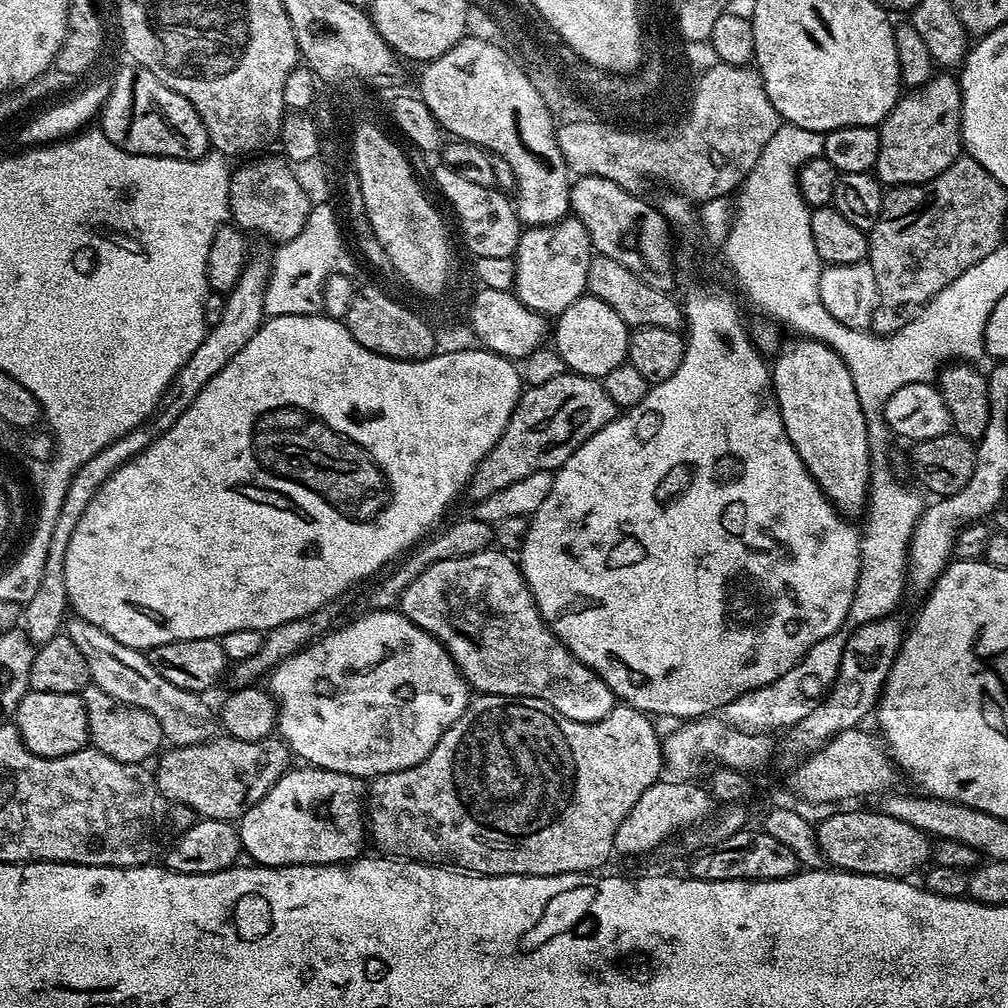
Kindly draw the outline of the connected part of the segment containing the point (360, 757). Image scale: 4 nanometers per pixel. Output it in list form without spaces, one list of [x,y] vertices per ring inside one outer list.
[[[368,610],[365,616],[352,620],[349,624],[341,623],[331,631],[312,641],[307,648],[295,652],[272,669],[266,684],[276,702],[276,722],[279,739],[288,745],[293,753],[301,756],[301,761],[317,768],[325,768],[331,772],[341,772],[347,776],[375,778],[382,774],[390,774],[398,770],[406,770],[410,766],[418,766],[438,746],[438,738],[468,709],[470,689],[464,681],[464,676],[458,666],[452,661],[452,655],[446,651],[443,644],[438,643],[426,630],[422,630],[410,618],[406,618],[399,610]]]

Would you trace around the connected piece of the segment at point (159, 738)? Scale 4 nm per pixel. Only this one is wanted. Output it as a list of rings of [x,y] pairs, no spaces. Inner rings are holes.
[[[89,683],[82,695],[86,706],[88,739],[96,751],[123,764],[144,764],[161,751],[165,739],[162,726],[158,726],[158,718],[154,718],[154,714],[146,714],[146,710],[131,708],[128,704],[110,698],[110,694],[106,694],[106,690],[97,684]]]

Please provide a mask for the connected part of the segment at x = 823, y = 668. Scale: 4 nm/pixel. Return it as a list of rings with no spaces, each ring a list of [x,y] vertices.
[[[843,631],[835,632],[830,638],[818,642],[800,659],[800,662],[786,670],[782,678],[770,682],[761,688],[744,692],[734,702],[730,702],[722,709],[722,719],[732,727],[743,732],[771,733],[771,728],[783,730],[797,724],[804,717],[804,680],[824,680],[830,682],[840,670],[840,659],[846,636]]]

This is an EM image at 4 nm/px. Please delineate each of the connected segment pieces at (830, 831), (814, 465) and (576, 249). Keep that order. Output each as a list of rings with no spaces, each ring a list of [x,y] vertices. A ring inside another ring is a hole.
[[[836,812],[815,825],[820,855],[833,869],[860,872],[863,876],[907,877],[915,868],[923,869],[930,860],[930,840],[925,832],[898,822],[884,812]]]
[[[796,338],[793,344],[785,343],[779,349],[776,361],[771,361],[772,389],[776,391],[776,401],[786,434],[798,450],[798,458],[806,470],[816,479],[816,484],[823,490],[824,497],[832,507],[845,517],[852,518],[855,512],[863,513],[868,503],[868,485],[870,483],[870,462],[872,455],[868,449],[870,443],[870,425],[864,419],[858,390],[854,378],[850,378],[848,365],[834,349],[820,340]]]
[[[565,218],[539,230],[521,231],[514,253],[515,296],[531,311],[545,318],[561,316],[566,306],[588,292],[588,275],[593,257],[590,234],[586,226],[575,218]]]

